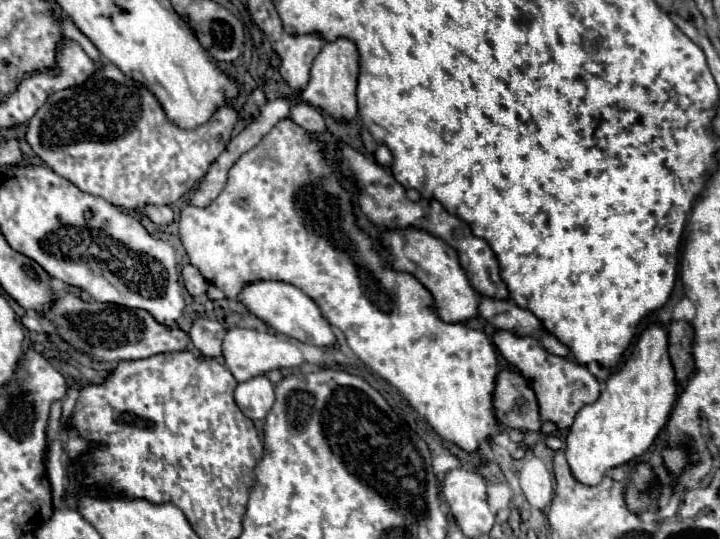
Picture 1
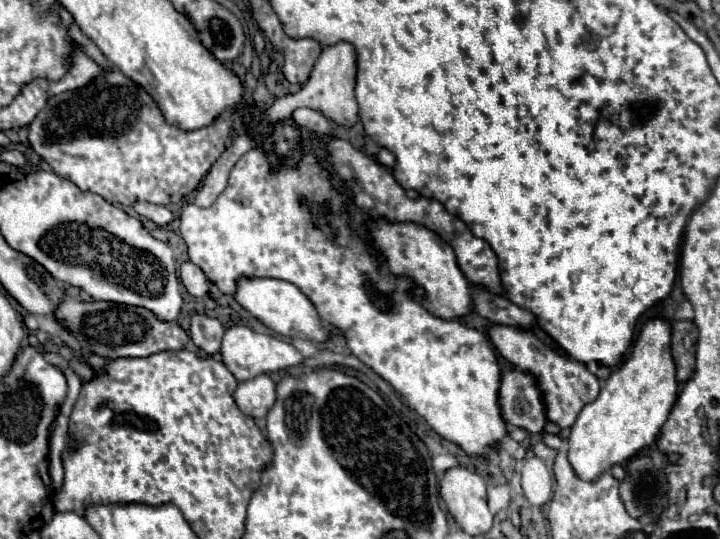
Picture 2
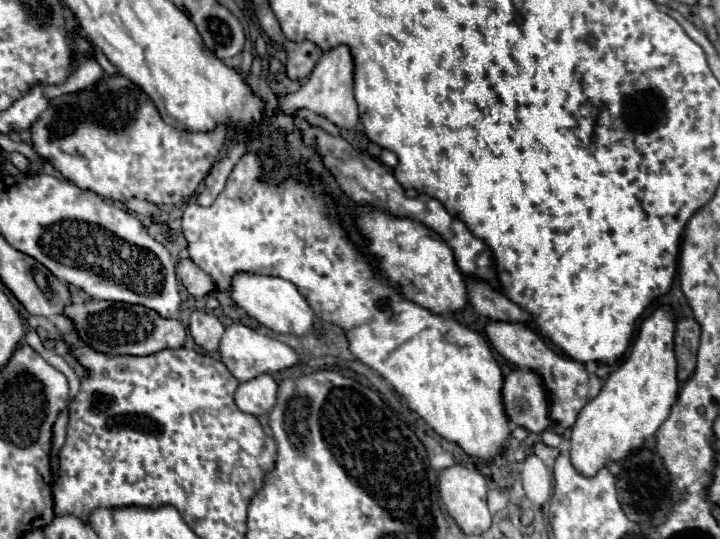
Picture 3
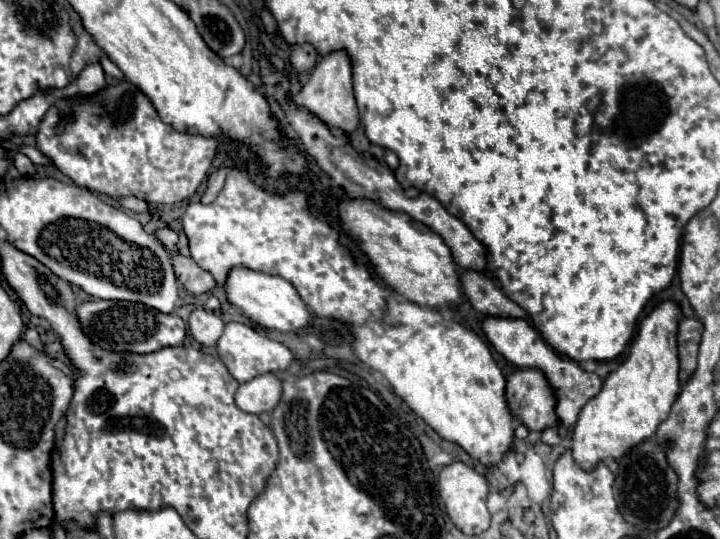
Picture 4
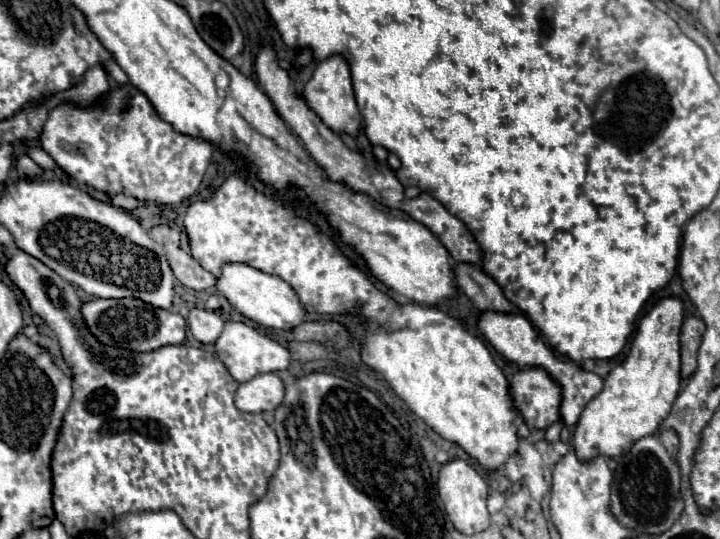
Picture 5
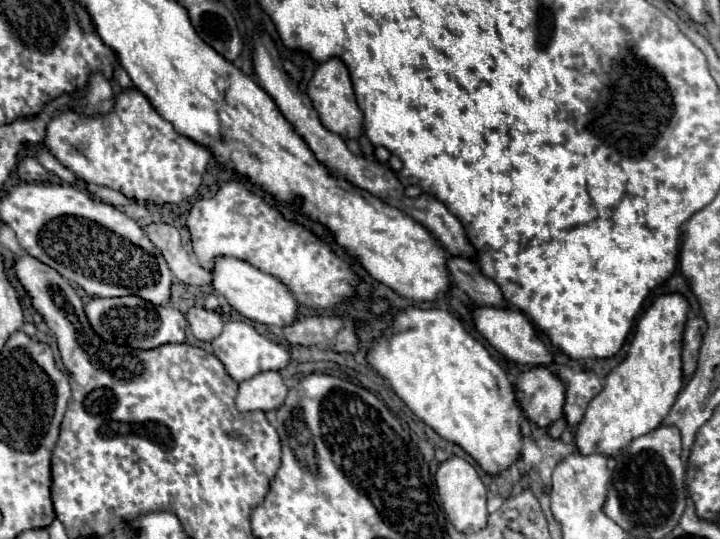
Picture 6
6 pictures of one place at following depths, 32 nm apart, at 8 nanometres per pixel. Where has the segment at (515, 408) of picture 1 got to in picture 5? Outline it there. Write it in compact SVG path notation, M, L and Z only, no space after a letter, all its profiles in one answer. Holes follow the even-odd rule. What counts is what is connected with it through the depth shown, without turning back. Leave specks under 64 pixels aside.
M528 368L514 374L510 394L532 428L548 428L560 418L562 386L544 368Z

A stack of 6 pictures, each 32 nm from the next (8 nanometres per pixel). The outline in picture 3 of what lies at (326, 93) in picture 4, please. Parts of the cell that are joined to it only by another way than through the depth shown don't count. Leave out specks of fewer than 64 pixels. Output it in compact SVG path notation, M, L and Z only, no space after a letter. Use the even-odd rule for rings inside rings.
M338 46L334 50L328 50L320 56L308 82L298 92L286 94L280 100L280 108L284 110L284 114L292 114L292 110L306 108L318 116L324 116L326 120L330 120L338 128L352 130L358 124L358 106L356 106L354 90L352 90L354 88L352 74L354 74L354 62L352 62L348 46Z

